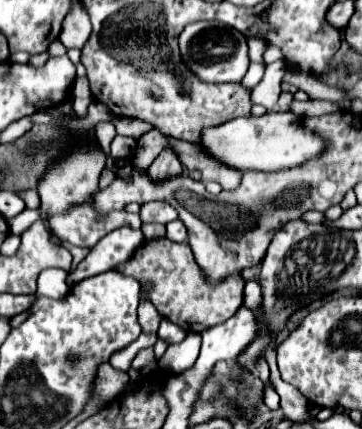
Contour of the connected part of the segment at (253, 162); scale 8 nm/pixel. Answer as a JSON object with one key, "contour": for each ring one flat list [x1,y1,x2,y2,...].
{"contour":[[267,112,259,118,255,116,235,118,219,126,203,128,197,144,215,160,227,164,229,168,265,174,303,166,305,162,321,156,327,150,327,138,323,134,319,134,313,128,307,128,299,116,285,112]]}

